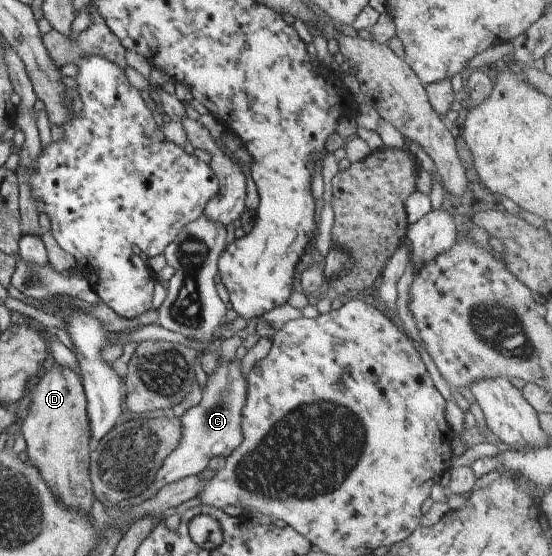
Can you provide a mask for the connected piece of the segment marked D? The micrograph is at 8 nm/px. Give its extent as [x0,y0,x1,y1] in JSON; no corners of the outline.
[21,360,94,511]

